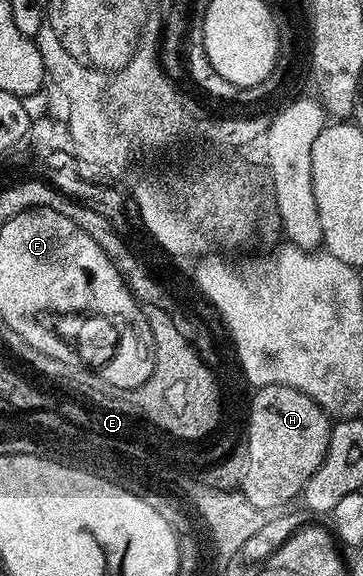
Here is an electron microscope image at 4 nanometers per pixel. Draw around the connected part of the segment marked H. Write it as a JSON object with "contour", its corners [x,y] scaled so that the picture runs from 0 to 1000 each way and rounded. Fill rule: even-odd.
{"contour":[[[736,675],[708,689],[697,703],[694,773],[689,773],[689,814],[675,835],[678,856],[705,872],[713,885],[763,887],[793,878],[807,861],[837,851],[846,832],[868,825],[868,818],[890,804],[895,785],[906,774],[906,747],[912,726],[829,675]]]}

